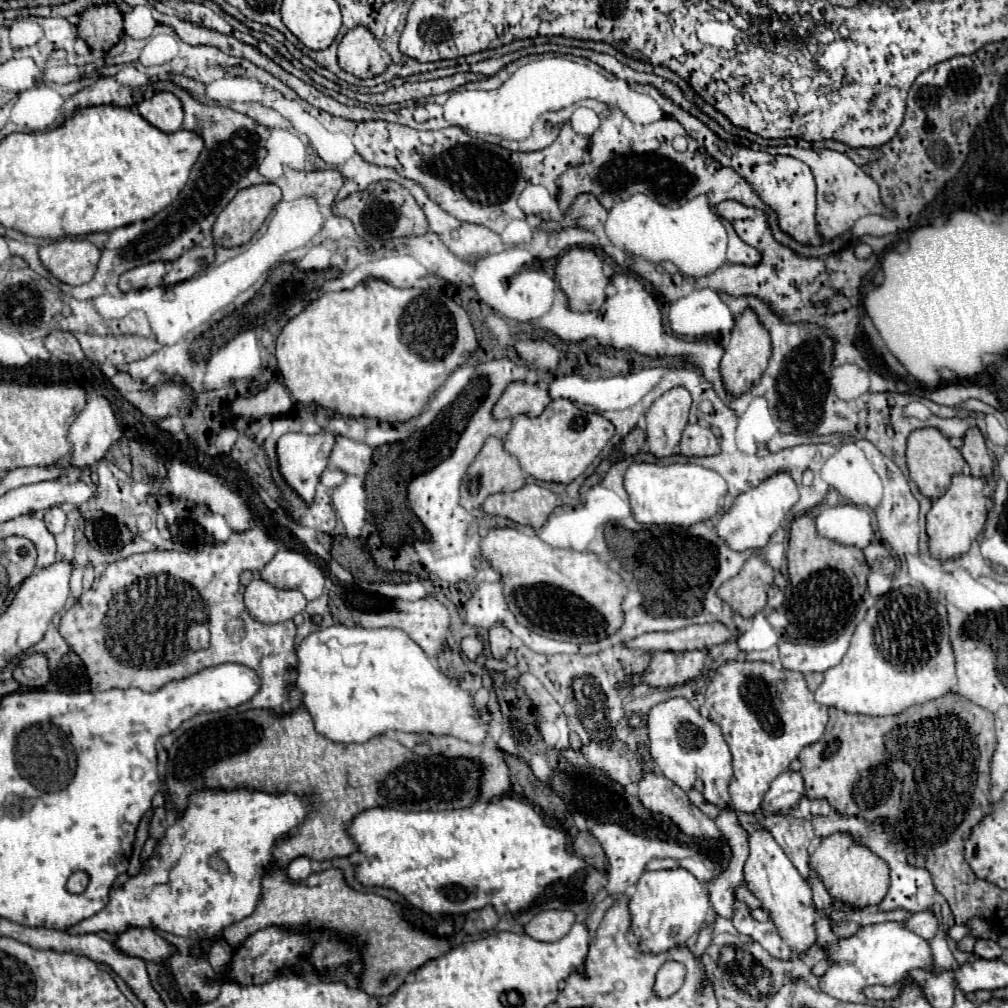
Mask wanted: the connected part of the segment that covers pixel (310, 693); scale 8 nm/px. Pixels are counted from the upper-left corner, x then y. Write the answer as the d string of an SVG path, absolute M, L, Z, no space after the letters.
M332 625L326 629L318 629L314 633L310 633L300 645L296 645L296 681L294 687L302 693L302 707L308 709L316 731L324 737L328 737L334 743L366 743L370 737L378 735L378 733L386 733L386 731L406 731L406 733L432 733L432 735L454 735L458 739L464 739L468 743L480 745L484 743L484 737L488 735L488 723L490 723L490 713L484 715L476 715L476 707L472 703L472 697L462 691L456 683L452 683L442 671L440 667L428 659L428 655L420 649L420 645L416 645L404 631L400 629L364 629L364 627L346 627L346 625Z

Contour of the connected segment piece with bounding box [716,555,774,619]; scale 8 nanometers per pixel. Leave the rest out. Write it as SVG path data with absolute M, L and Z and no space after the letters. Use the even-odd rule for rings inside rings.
M758 555L746 561L742 571L726 581L716 595L742 617L754 617L766 607L766 591L772 585L774 571Z

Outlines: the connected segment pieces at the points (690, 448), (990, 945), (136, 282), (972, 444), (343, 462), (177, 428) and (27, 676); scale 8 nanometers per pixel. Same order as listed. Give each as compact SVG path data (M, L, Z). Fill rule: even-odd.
M694 423L694 425L686 425L682 433L680 453L686 457L710 457L720 453L720 443L710 427L702 427Z
M978 939L974 943L974 955L982 957L982 959L998 959L1002 955L1002 949L992 939Z
M162 261L140 265L136 269L126 271L124 275L120 275L118 287L122 293L130 293L130 291L138 291L138 289L150 289L150 287L160 285L164 273L166 273L166 269L164 269Z
M970 427L966 437L964 437L964 447L962 447L962 457L966 459L970 473L974 477L990 477L994 461L988 453L986 441L980 433L978 427Z
M336 437L328 469L338 469L346 475L364 477L372 463L372 449L368 445L360 445L360 441L352 441L346 437Z
M170 415L170 417L160 419L158 421L158 427L174 435L174 433L180 433L182 431L182 419L180 419L180 415Z
M28 655L22 663L14 669L14 679L24 687L42 687L50 679L48 659L44 655Z

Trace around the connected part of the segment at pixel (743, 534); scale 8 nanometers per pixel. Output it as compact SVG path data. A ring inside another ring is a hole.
M776 473L766 481L762 481L758 487L738 495L734 499L732 509L724 513L724 517L718 521L716 531L732 551L762 549L768 543L768 539L778 531L786 513L796 505L796 501L798 501L798 487L794 479L788 473Z

